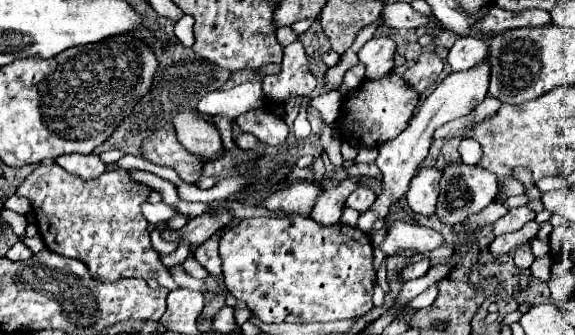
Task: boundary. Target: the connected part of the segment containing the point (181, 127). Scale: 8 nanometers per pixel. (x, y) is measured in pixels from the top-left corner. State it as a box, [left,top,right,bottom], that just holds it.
[172,112,223,160]

